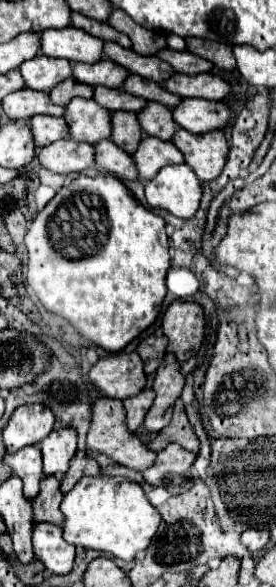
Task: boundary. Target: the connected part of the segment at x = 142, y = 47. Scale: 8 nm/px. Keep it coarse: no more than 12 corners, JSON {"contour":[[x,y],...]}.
{"contour":[[129,19],[133,49],[155,55],[167,47],[165,33],[145,29]]}

